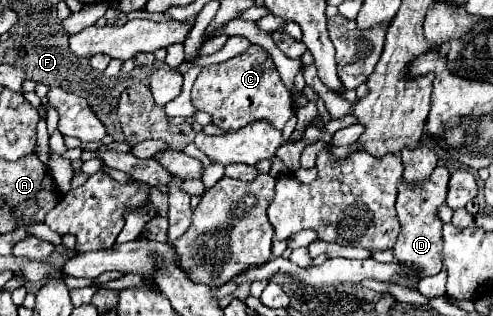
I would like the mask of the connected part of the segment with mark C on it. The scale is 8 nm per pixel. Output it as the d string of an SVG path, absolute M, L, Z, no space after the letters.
M250 45L242 55L202 69L198 79L194 81L190 95L192 105L200 111L210 113L214 125L224 131L242 129L242 125L254 123L258 119L268 121L276 129L282 129L294 113L292 93L282 83L268 51L264 51L260 45Z

